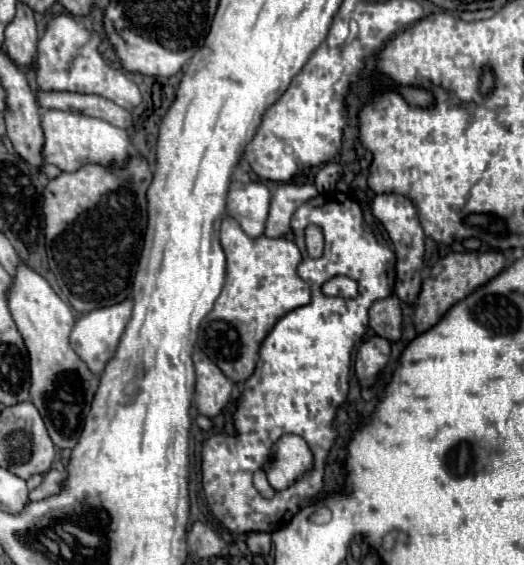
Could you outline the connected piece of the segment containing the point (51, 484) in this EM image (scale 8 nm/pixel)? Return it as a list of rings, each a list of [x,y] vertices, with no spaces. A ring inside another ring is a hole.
[[[49,470],[45,476],[43,476],[43,484],[39,488],[35,488],[29,498],[35,502],[35,500],[45,500],[49,496],[55,496],[59,494],[63,482],[65,482],[67,474],[65,472],[57,472],[57,470]]]

